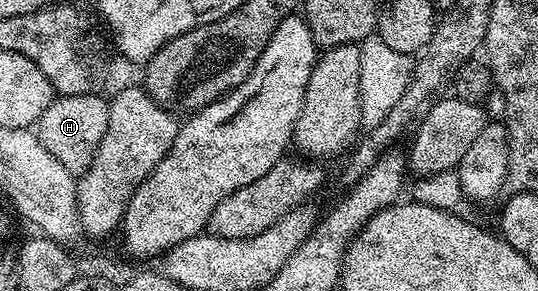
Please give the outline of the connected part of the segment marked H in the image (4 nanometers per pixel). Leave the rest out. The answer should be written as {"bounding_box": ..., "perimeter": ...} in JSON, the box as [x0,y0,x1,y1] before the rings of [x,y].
{"bounding_box":[35,94,109,177],"perimeter":[[[100,94],[62,95],[54,98],[53,104],[39,117],[35,124],[37,140],[74,177],[85,174],[85,170],[95,161],[103,133],[107,133],[109,104]]]}

